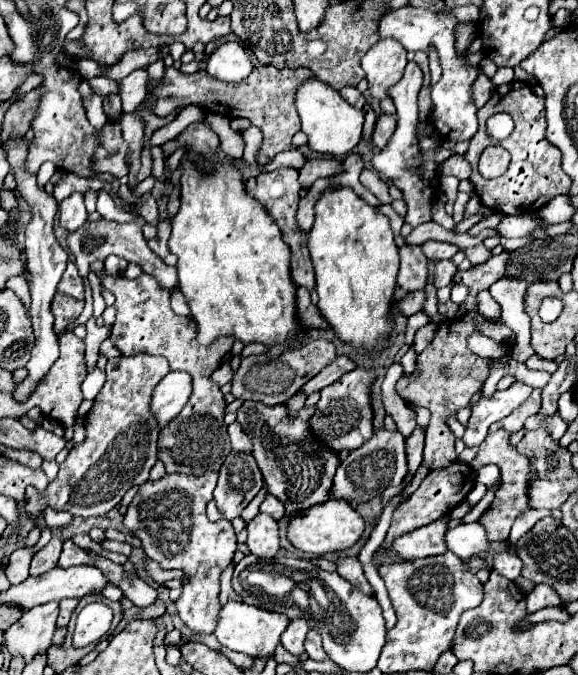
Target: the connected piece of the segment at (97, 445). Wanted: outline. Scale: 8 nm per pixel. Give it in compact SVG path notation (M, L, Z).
M137 354L137 356L119 356L119 358L109 358L107 360L107 382L101 388L101 392L95 398L95 404L91 412L85 418L85 430L87 438L83 444L75 446L69 456L61 462L59 474L45 492L35 492L34 486L29 486L25 492L25 512L29 518L39 520L43 516L45 508L53 510L79 510L79 516L99 516L115 508L123 494L131 486L139 486L149 480L149 470L157 462L157 436L159 436L159 424L155 416L151 414L151 394L153 388L165 378L171 368L165 358L161 356L149 356L149 354Z

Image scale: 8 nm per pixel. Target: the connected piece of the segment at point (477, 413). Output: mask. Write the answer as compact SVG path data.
M515 382L511 388L507 390L497 390L493 396L489 398L481 398L473 408L471 408L471 418L467 422L465 428L465 436L463 442L465 446L479 446L487 432L489 426L497 420L501 420L503 416L509 416L517 406L521 406L527 396L533 392L531 386L523 384L523 382Z

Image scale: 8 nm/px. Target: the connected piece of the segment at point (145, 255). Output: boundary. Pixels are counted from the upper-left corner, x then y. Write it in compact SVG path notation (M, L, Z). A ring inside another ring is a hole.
M135 218L131 222L125 222L125 224L117 224L117 222L109 222L109 220L99 220L99 222L87 222L85 226L77 228L77 232L69 232L67 234L67 246L69 246L71 254L75 256L75 264L77 264L79 272L81 272L81 276L85 278L87 268L89 268L91 262L105 260L109 254L121 254L121 258L125 258L127 262L139 264L145 274L153 276L161 284L161 288L173 292L177 288L177 272L175 272L175 266L167 266L147 246L147 240L141 234L141 226L143 226L143 220L141 218Z

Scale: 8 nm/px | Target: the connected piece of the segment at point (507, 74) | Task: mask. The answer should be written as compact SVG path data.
M501 67L497 70L495 76L491 78L494 87L502 84L509 84L514 80L514 69L510 67Z

